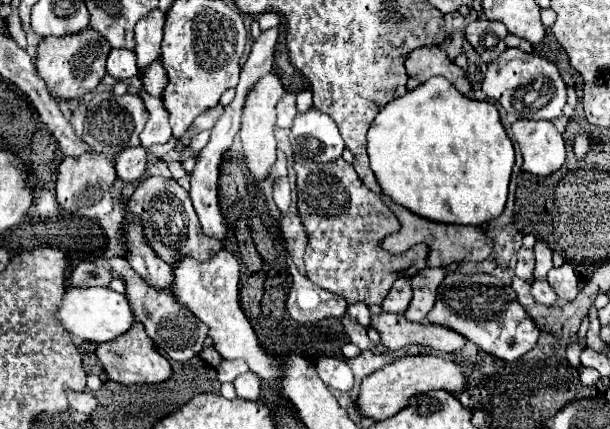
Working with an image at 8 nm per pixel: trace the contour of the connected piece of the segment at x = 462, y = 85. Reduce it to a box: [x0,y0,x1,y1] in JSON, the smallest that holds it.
[406,46,472,94]

